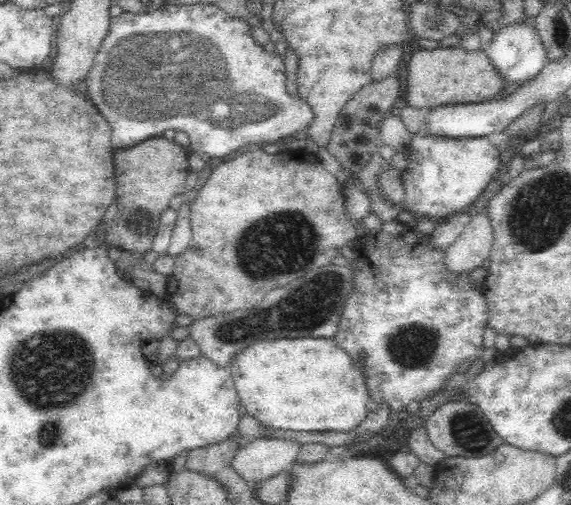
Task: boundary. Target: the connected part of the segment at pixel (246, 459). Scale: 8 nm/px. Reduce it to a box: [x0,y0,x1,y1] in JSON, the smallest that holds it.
[232,436,301,485]

